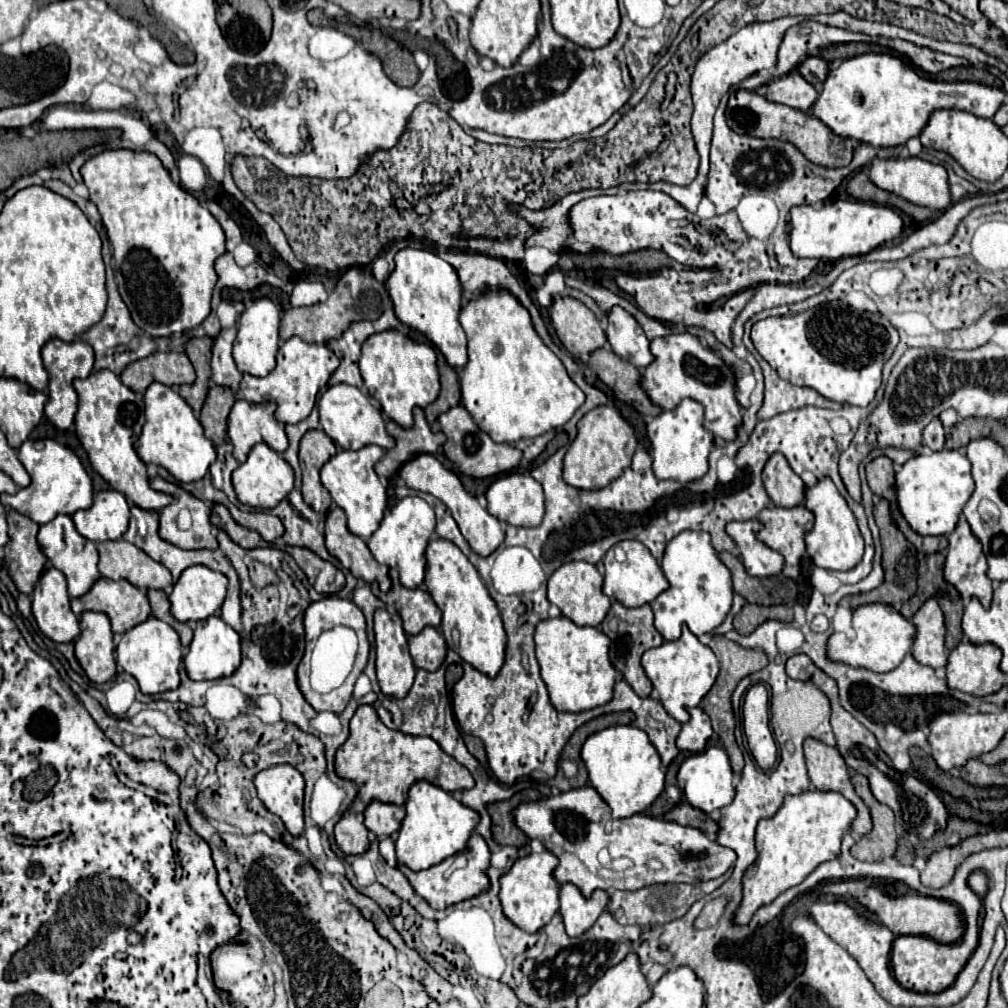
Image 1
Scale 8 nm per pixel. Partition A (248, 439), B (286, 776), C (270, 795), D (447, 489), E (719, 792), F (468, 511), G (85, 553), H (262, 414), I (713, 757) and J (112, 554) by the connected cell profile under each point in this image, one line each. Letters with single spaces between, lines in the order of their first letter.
A H
B C
D F
E I
G
J

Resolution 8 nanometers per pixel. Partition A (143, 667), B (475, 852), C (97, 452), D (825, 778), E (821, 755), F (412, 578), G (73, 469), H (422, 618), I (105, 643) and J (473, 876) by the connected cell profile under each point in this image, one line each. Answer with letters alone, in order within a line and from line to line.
A
B J
C
D E
F
G
H
I

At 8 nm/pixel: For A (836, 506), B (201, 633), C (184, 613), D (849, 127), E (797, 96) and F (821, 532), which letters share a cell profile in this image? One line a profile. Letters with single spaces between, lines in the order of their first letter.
A F
B
C
D
E

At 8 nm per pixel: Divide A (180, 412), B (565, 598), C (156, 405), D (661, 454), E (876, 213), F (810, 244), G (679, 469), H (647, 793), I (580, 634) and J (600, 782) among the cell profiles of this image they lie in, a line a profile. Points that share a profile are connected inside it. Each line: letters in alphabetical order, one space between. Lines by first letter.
A C
B
D G
E F
H J
I

